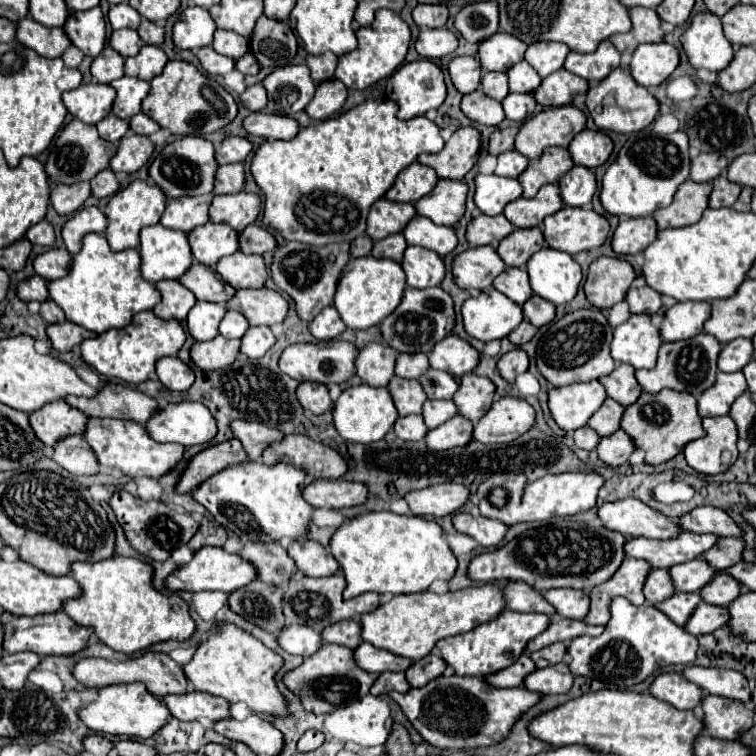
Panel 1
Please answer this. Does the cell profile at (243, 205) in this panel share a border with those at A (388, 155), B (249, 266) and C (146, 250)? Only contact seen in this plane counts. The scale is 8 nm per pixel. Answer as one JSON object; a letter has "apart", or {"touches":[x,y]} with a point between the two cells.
{"A":{"touches":[262,200]},"B":"apart","C":"apart"}

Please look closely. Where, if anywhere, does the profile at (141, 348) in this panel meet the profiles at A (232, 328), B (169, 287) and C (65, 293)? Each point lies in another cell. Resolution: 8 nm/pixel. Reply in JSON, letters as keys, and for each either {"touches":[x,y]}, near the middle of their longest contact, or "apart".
{"A":"apart","B":{"touches":[165,318]},"C":{"touches":[128,323]}}

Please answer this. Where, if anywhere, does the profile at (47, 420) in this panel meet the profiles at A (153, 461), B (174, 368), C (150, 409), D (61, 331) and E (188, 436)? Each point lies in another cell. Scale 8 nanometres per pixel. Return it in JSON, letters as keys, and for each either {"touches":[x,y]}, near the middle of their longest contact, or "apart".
{"A":{"touches":[86,427]},"B":"apart","C":{"touches":[76,407]},"D":"apart","E":"apart"}

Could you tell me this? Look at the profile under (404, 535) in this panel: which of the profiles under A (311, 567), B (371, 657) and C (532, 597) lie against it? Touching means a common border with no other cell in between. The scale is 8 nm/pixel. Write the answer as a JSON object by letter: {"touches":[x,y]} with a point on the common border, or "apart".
{"A":{"touches":[335,558]},"B":"apart","C":"apart"}

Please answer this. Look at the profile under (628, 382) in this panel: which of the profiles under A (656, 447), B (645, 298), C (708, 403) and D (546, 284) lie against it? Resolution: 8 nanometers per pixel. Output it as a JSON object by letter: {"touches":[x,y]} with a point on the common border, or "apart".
{"A":{"touches":[634,401]},"B":"apart","C":"apart","D":"apart"}

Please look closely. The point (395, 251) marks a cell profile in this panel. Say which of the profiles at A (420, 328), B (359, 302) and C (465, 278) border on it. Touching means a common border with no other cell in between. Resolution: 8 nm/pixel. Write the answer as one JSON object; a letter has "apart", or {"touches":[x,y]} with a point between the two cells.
{"A":"apart","B":{"touches":[385,257]},"C":"apart"}

